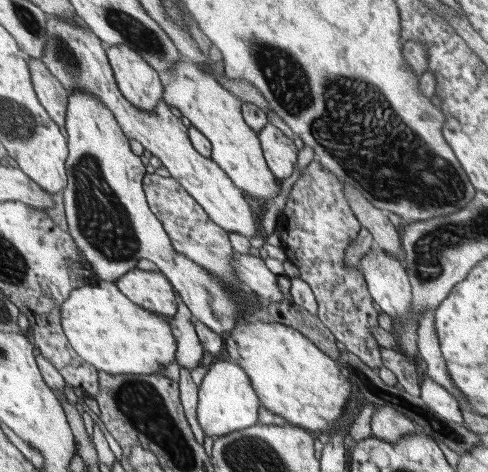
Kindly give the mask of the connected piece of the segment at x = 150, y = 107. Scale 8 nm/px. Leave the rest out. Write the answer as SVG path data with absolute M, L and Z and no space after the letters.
M126 44L107 46L108 58L125 98L145 112L153 112L164 101L164 78L140 52Z

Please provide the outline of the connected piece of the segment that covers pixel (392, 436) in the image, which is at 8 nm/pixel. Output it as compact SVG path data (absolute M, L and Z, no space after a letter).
M376 406L376 411L371 415L371 436L375 439L388 441L393 444L404 434L416 432L417 426L396 408Z

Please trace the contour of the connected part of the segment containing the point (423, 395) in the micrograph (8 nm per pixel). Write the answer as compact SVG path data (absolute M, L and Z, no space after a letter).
M429 376L423 377L421 381L419 379L418 397L435 414L453 421L455 424L463 424L463 417L461 416L458 402L449 392L437 385L435 381L431 381Z

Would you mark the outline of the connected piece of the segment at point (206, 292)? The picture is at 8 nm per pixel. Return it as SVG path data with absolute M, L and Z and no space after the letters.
M75 89L70 93L65 128L68 135L70 155L66 167L68 168L69 184L64 190L63 204L67 216L68 231L83 249L92 269L99 278L115 283L129 271L137 268L137 262L146 258L158 266L173 283L174 288L182 297L184 303L191 309L195 319L209 326L213 333L225 338L231 333L243 316L251 314L266 301L252 294L253 290L245 286L227 286L206 268L199 266L184 254L176 251L172 238L165 230L161 219L152 211L148 196L144 189L144 178L147 166L142 155L137 156L131 148L129 137L121 128L114 112L93 93Z

